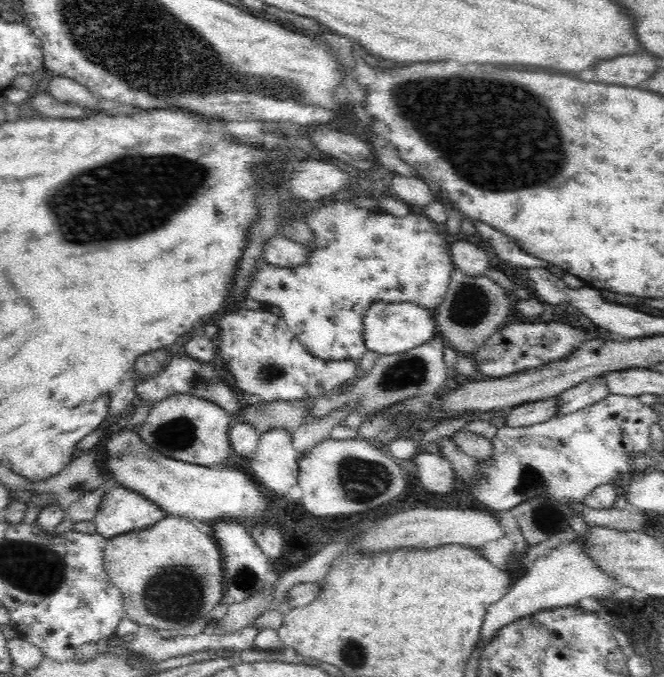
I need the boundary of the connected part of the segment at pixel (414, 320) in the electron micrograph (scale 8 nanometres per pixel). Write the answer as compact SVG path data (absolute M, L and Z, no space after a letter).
M375 302L363 320L366 348L370 352L377 352L379 356L408 352L438 335L435 321L435 312L430 313L413 303Z

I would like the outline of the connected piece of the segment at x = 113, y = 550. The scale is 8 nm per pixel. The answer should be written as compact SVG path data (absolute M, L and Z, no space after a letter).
M166 516L150 527L128 531L107 539L104 547L105 569L111 581L120 589L126 618L159 632L176 632L194 620L209 619L216 604L225 594L220 547L214 536L205 535L188 520Z

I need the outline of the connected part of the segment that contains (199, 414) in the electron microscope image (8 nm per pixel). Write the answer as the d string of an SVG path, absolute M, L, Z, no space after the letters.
M178 394L154 404L142 425L139 435L146 444L164 456L203 467L221 467L232 447L228 439L233 417L217 404L191 394Z

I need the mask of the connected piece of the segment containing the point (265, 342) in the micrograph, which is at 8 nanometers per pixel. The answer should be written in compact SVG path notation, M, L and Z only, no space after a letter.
M242 309L232 313L222 314L219 320L218 337L216 339L216 354L220 354L222 362L226 364L235 386L240 392L247 392L257 396L260 401L292 401L314 398L331 394L338 386L347 383L356 376L358 361L352 358L325 361L312 355L289 329L284 319L272 314L268 310L256 311Z

